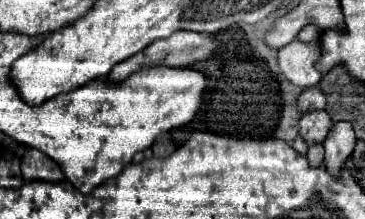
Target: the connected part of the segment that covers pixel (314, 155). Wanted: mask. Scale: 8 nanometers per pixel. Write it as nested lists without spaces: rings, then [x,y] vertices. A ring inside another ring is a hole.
[[[315,144],[313,148],[309,148],[307,160],[309,160],[309,164],[311,164],[313,168],[321,166],[321,164],[323,164],[323,146],[321,146],[321,144]]]

